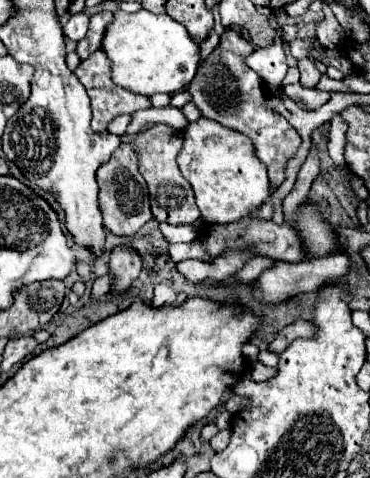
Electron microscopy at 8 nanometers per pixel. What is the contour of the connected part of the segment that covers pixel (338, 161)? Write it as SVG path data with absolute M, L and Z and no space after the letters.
M334 114L330 120L330 142L328 142L328 154L336 166L345 166L344 147L346 143L346 122L340 114Z

